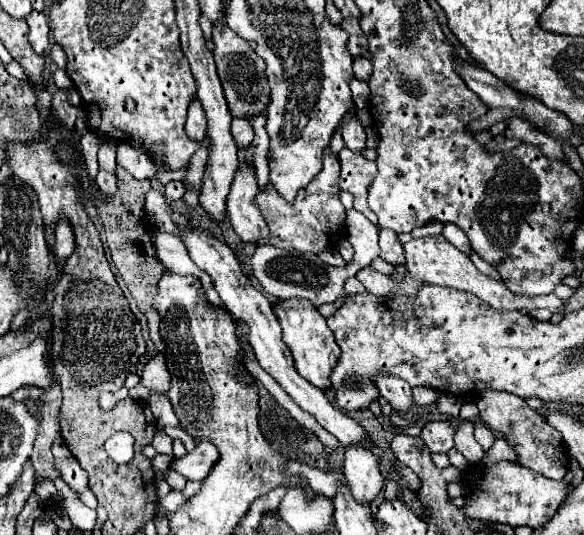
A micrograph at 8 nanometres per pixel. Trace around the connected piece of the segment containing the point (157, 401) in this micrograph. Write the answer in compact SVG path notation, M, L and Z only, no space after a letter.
M151 393L149 399L147 399L147 405L151 407L157 423L171 425L171 427L179 427L179 421L177 421L177 417L175 417L175 413L171 409L171 403L169 403L169 399L163 393L159 393L159 395Z

